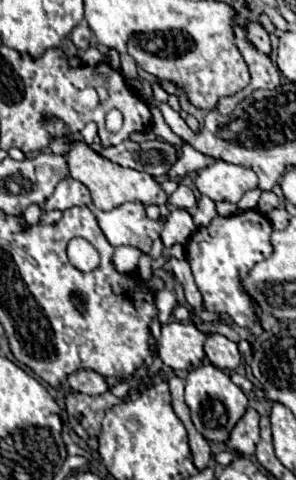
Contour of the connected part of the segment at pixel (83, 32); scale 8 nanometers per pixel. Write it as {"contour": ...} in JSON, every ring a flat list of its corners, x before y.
{"contour":[[76,26,72,32,70,32,70,38,74,42,76,48,80,50,86,50,90,46,90,28,88,26]]}

